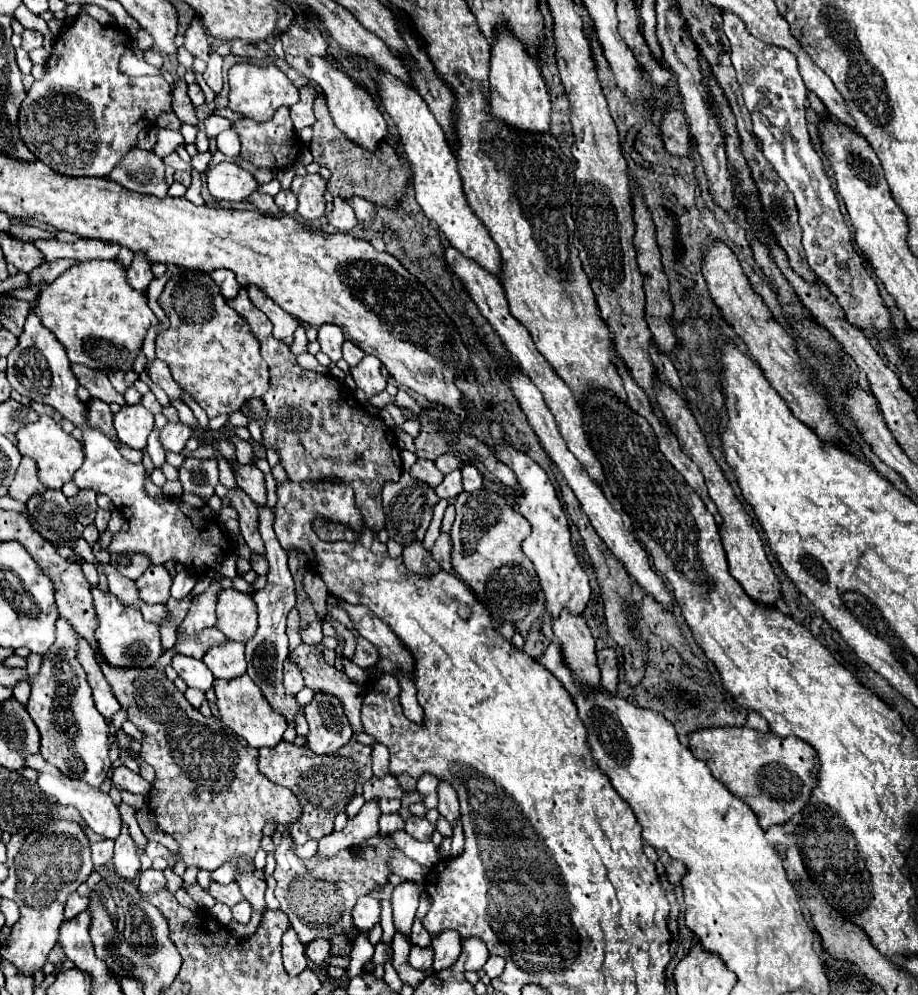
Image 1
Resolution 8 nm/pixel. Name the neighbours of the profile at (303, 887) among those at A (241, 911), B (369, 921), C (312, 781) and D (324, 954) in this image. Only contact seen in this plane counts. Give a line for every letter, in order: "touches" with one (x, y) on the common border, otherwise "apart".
A: apart
B: touches (353, 909)
C: touches (291, 835)
D: touches (319, 939)

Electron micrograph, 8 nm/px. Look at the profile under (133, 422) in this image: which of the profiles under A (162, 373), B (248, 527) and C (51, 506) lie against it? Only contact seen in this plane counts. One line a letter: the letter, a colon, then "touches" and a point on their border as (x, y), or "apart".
A: apart
B: apart
C: apart

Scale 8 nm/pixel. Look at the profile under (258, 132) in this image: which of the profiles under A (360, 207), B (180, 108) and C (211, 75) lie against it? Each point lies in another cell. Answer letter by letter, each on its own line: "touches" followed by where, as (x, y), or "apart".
A: apart
B: apart
C: apart

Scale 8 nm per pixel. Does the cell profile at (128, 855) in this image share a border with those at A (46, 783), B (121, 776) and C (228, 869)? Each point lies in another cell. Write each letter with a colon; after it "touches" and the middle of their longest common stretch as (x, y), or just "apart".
A: touches (120, 830)
B: apart
C: apart

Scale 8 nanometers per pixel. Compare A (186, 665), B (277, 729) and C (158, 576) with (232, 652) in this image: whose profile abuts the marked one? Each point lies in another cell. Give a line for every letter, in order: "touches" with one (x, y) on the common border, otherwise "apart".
A: touches (209, 668)
B: touches (230, 679)
C: apart

